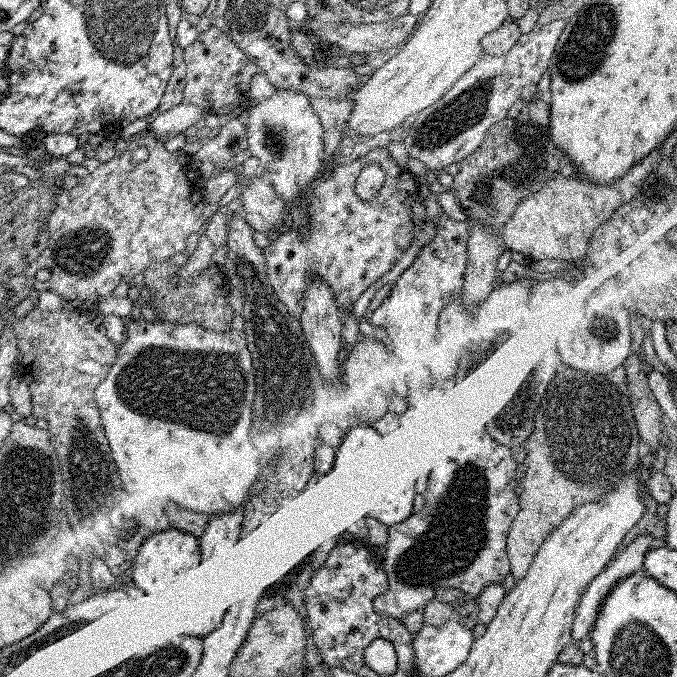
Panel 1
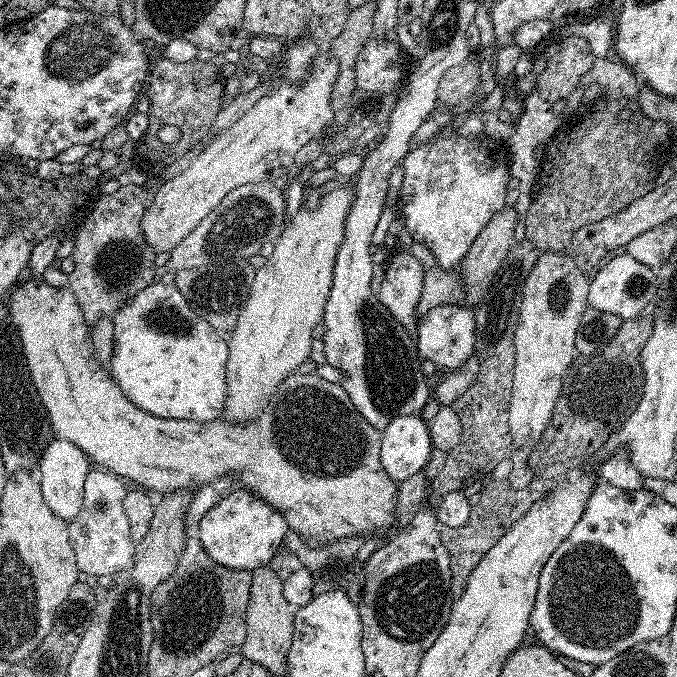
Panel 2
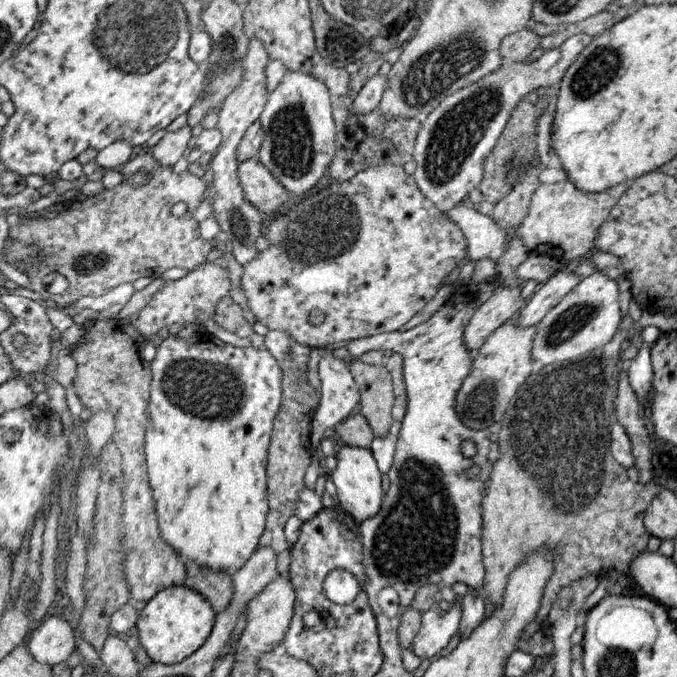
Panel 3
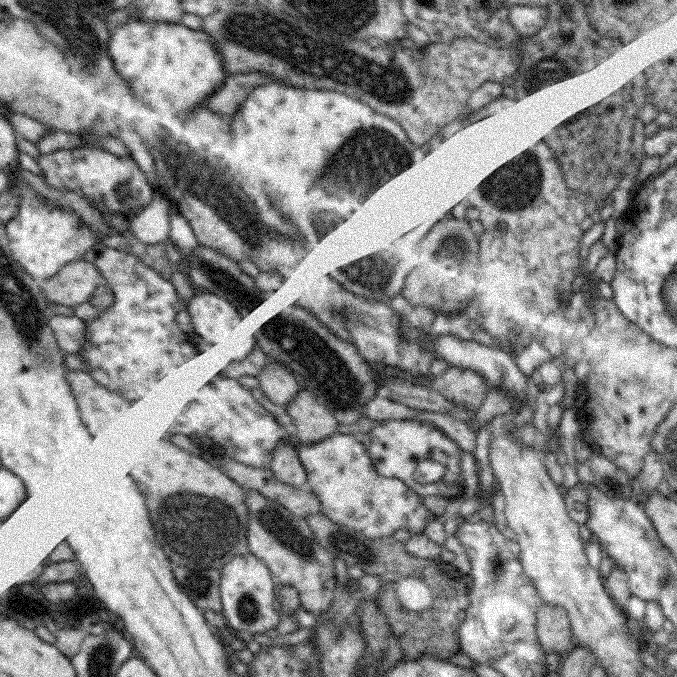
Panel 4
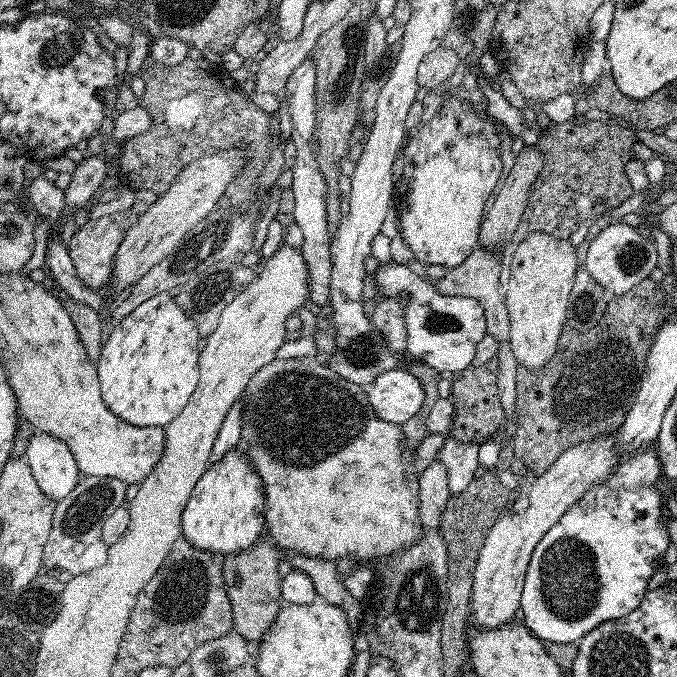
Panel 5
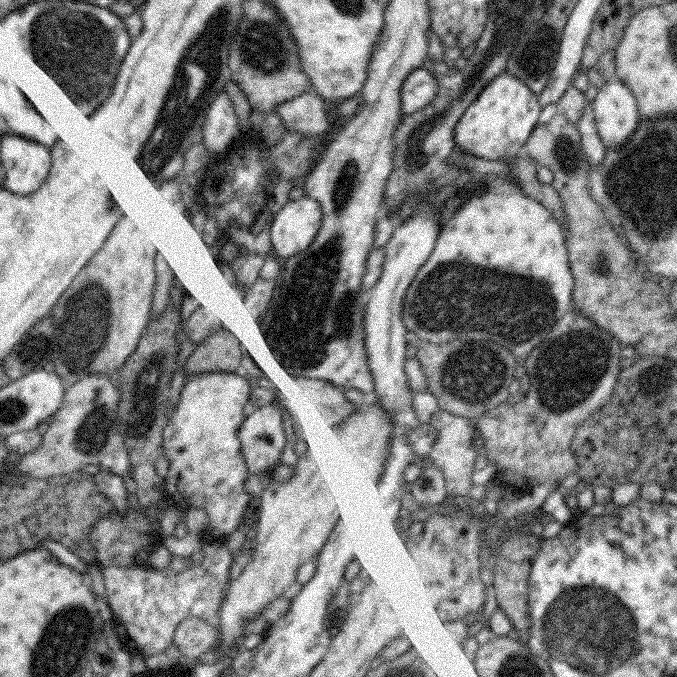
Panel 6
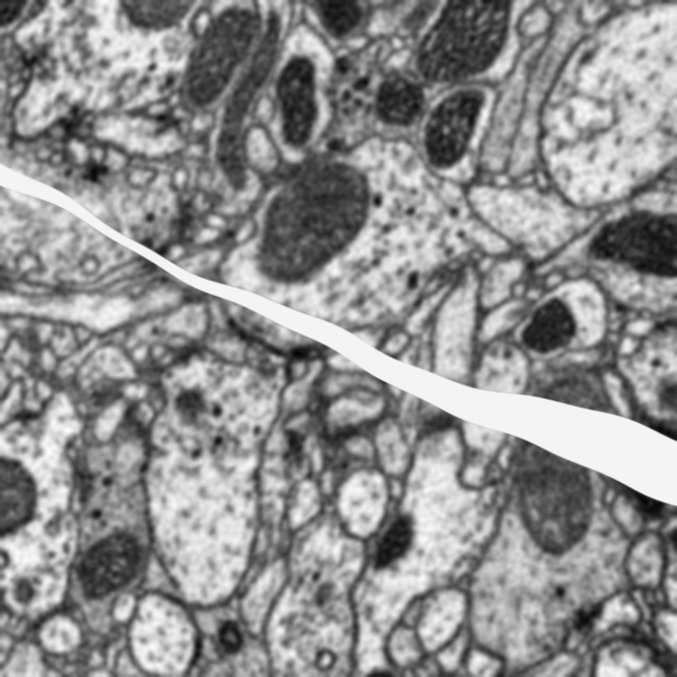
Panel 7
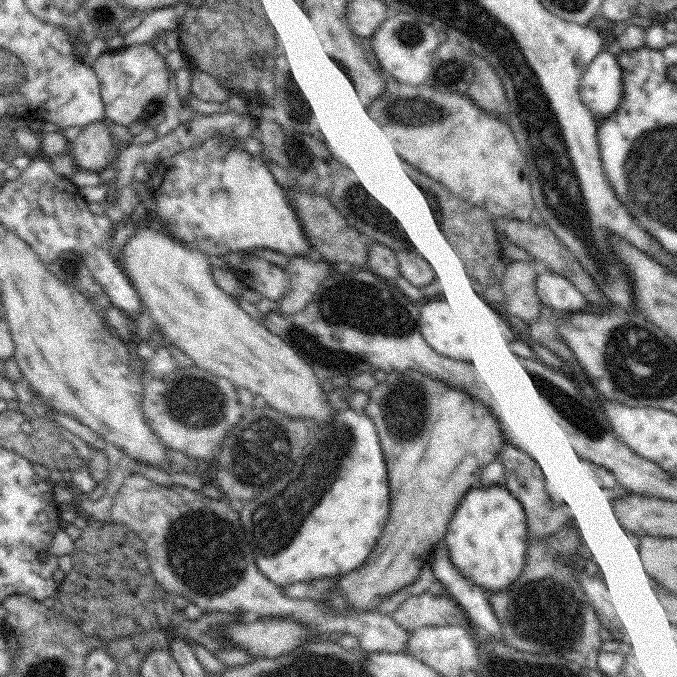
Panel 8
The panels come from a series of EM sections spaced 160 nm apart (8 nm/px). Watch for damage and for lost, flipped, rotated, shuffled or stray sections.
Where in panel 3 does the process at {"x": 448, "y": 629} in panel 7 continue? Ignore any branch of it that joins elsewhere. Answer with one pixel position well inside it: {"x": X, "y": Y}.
{"x": 436, "y": 630}

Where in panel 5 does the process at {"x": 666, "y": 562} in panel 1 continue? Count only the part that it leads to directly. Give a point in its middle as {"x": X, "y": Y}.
{"x": 676, "y": 341}

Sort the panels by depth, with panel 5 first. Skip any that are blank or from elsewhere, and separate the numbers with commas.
5, 2, 8, 6, 4, 1, 3, 7

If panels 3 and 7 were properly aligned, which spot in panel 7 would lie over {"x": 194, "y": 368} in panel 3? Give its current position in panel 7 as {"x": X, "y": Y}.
{"x": 189, "y": 385}

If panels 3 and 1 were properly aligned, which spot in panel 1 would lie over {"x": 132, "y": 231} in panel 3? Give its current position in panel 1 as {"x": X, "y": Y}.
{"x": 117, "y": 212}

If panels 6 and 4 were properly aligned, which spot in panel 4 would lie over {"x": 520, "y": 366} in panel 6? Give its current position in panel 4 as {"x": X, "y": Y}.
{"x": 464, "y": 222}

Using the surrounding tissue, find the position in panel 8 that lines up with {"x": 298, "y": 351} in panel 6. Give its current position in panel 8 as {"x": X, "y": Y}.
{"x": 336, "y": 316}

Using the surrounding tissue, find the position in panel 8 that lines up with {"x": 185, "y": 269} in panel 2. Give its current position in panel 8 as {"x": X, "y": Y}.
{"x": 233, "y": 482}

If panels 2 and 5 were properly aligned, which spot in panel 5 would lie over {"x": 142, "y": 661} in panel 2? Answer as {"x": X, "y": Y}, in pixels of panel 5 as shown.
{"x": 108, "y": 653}

